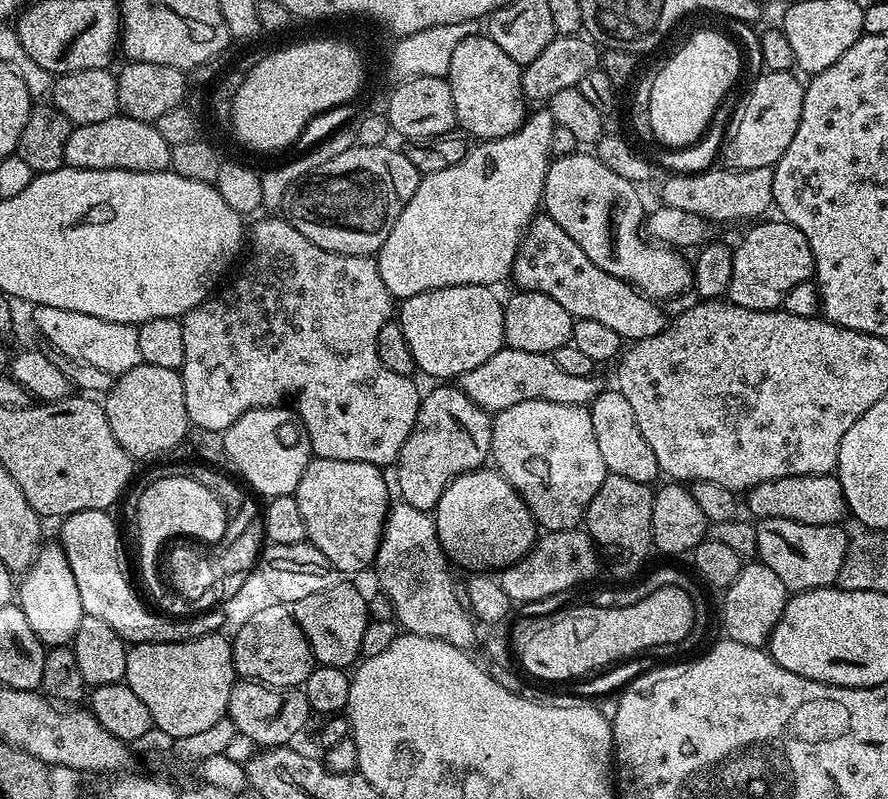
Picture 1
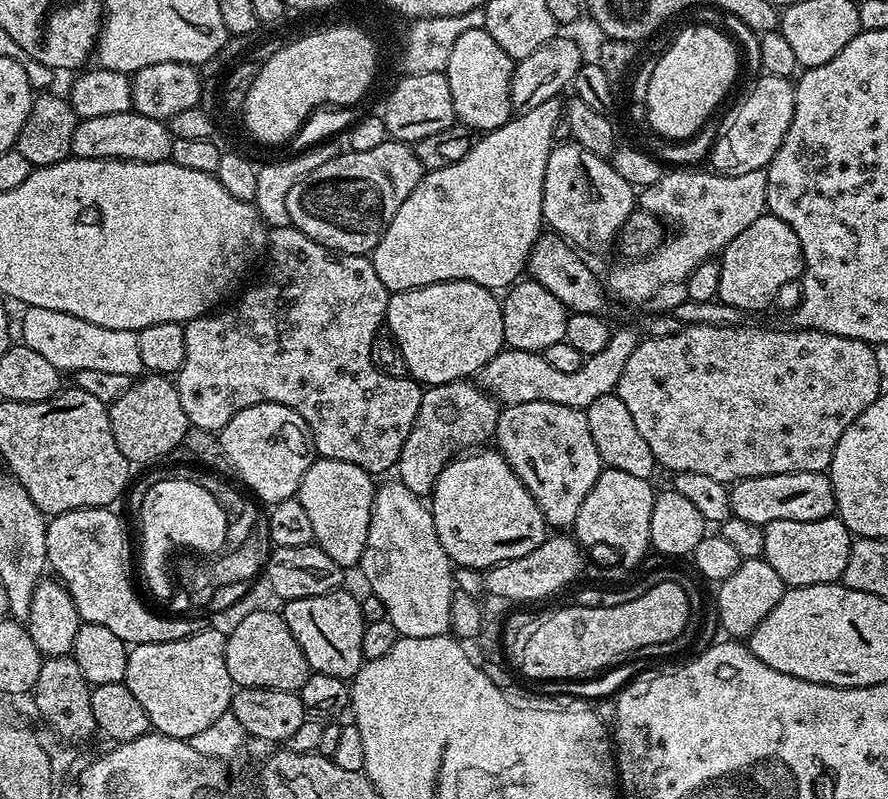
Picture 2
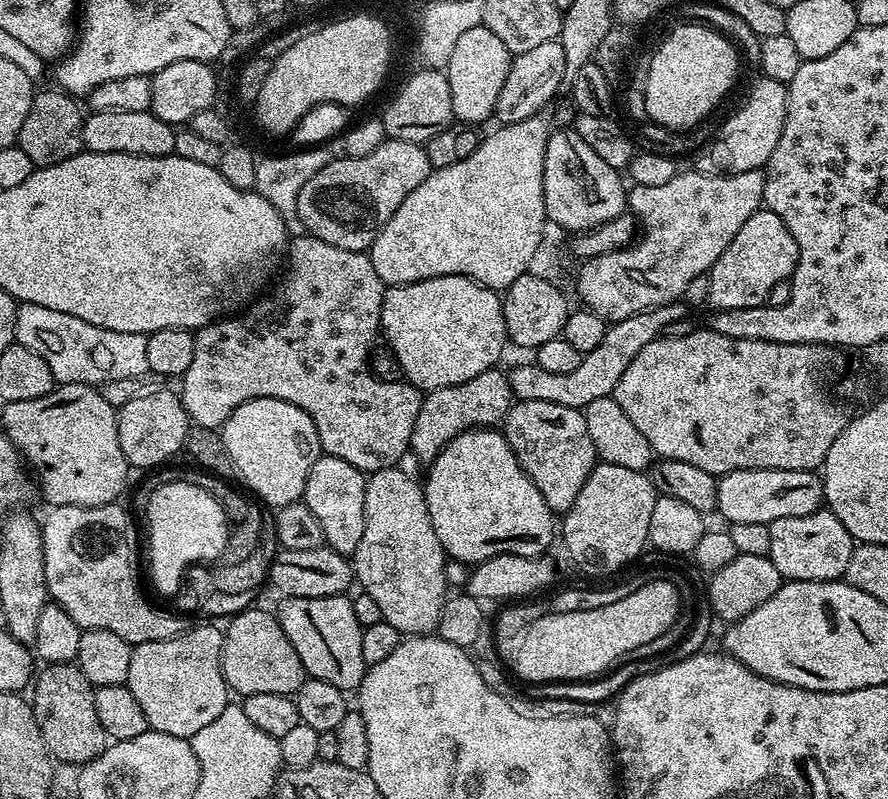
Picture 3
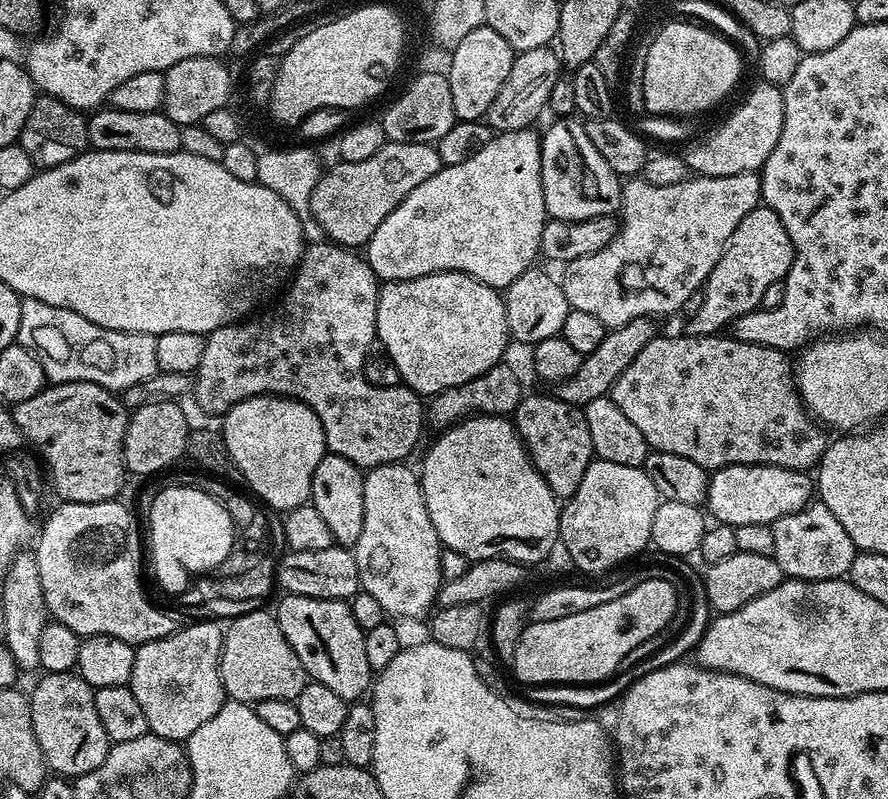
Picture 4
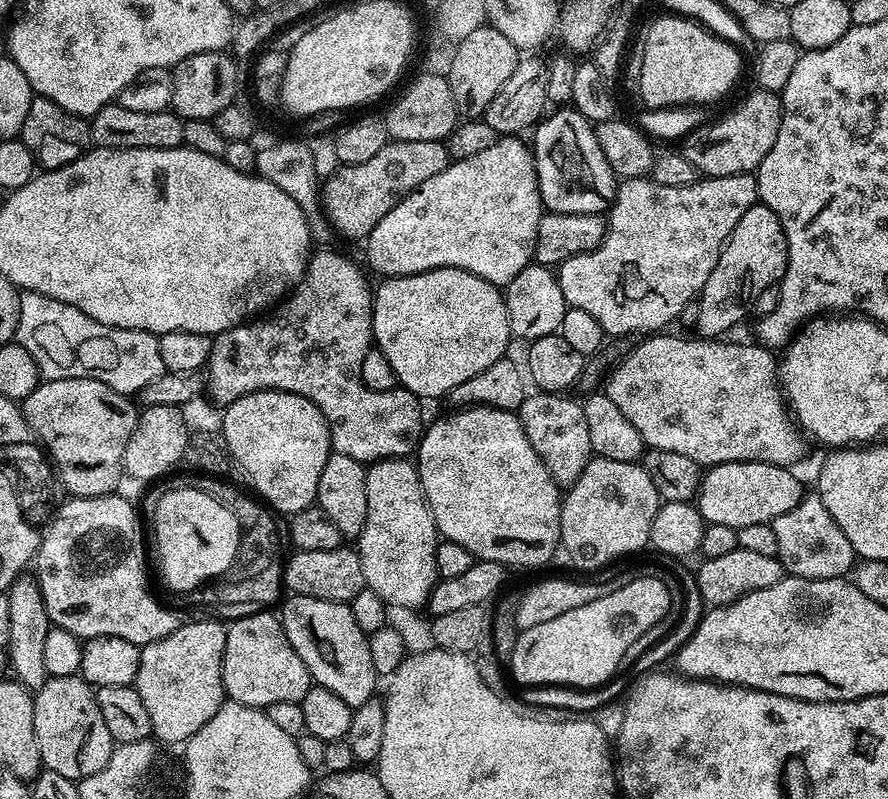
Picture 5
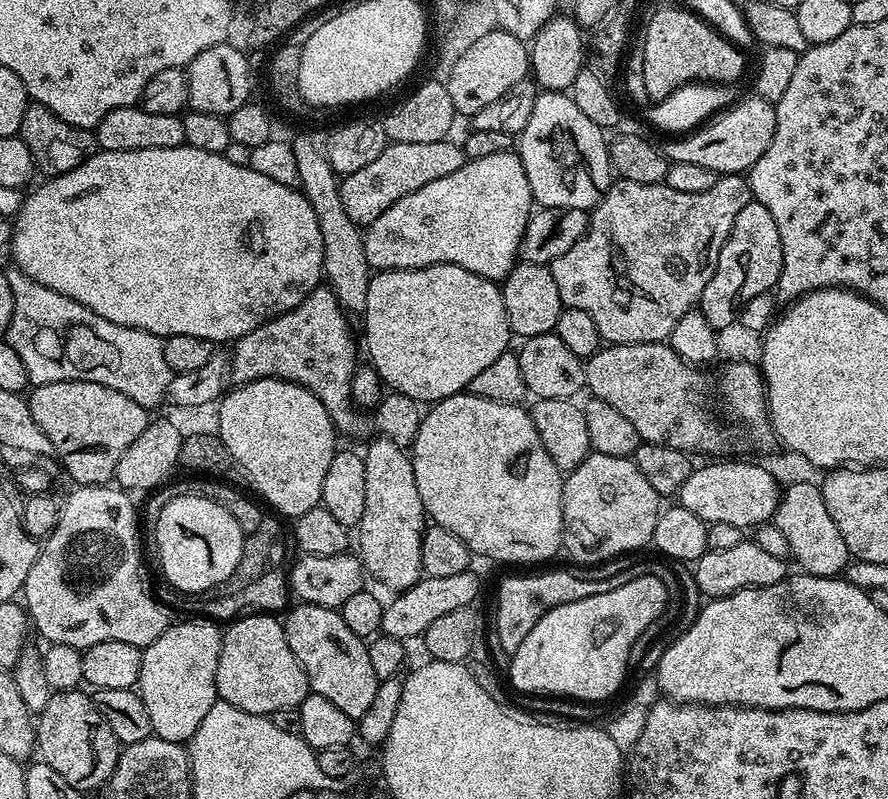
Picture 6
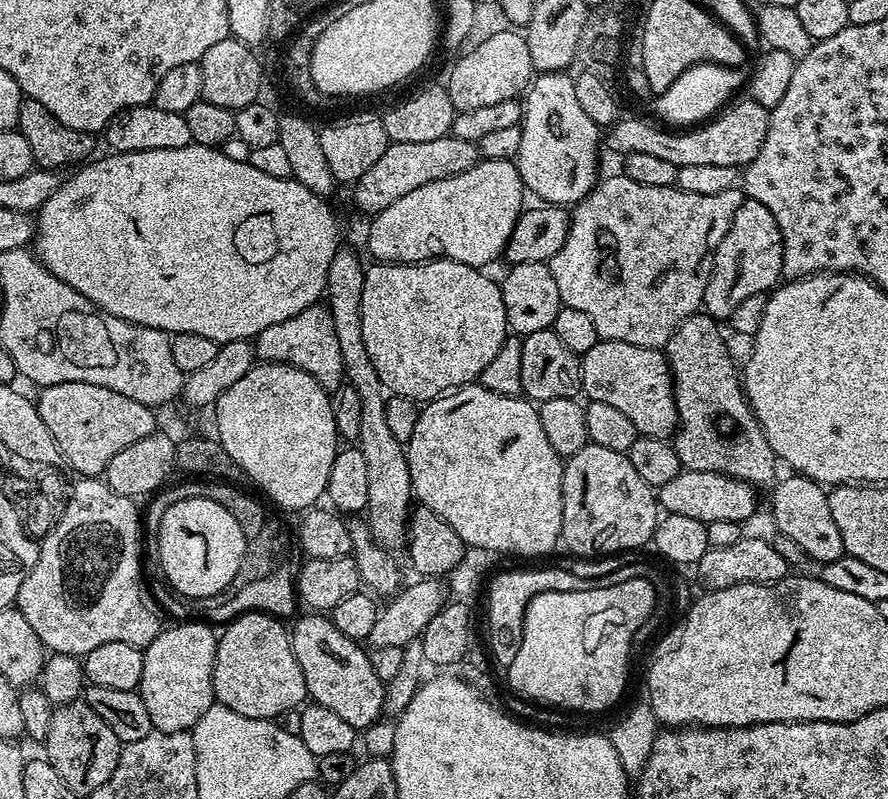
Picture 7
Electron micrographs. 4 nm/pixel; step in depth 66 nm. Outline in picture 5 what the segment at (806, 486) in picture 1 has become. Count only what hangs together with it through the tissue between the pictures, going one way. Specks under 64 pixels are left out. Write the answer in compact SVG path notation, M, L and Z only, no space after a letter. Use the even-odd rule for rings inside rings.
M766 462L713 464L703 473L694 503L700 510L700 516L709 524L735 529L754 526L754 522L771 524L774 518L786 514L786 510L792 510L805 495L806 488L800 485L794 473L792 468Z

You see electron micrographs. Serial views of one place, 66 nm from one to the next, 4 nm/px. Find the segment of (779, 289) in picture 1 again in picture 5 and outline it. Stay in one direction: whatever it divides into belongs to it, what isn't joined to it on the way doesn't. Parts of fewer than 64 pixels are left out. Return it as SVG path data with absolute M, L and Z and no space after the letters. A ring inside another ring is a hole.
M759 202L750 206L724 243L714 270L710 270L710 278L706 278L695 331L700 331L697 333L704 338L720 338L728 334L724 332L730 331L750 312L762 290L783 281L787 265L786 234L782 230L782 222L778 222L778 214Z

